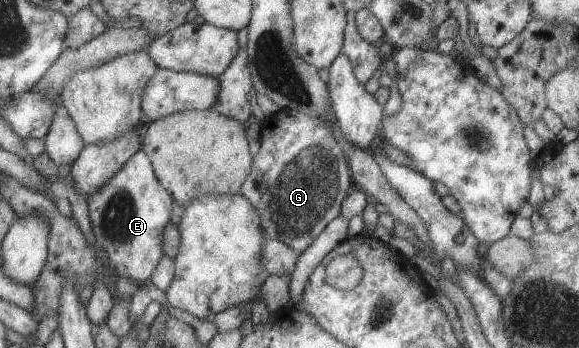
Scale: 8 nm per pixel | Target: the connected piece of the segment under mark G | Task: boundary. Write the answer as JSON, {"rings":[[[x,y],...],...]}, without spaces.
{"rings":[[[280,108],[265,116],[258,135],[258,152],[252,157],[250,174],[239,188],[239,193],[258,212],[263,232],[300,253],[312,244],[331,220],[340,215],[341,202],[353,187],[346,156],[330,130],[330,122],[322,116],[310,118],[308,114]]]}

